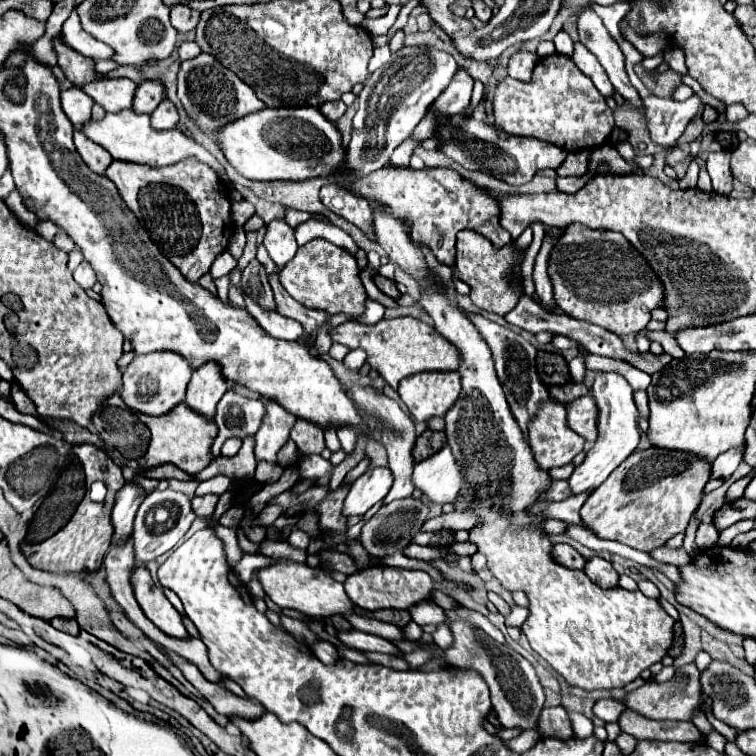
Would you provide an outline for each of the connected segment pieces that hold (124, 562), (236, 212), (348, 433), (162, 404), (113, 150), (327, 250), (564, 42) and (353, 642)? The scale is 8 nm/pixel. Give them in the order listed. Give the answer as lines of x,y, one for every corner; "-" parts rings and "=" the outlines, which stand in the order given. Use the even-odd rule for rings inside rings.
126,539
120,545
114,545
108,549
104,557
104,569
106,569
106,581
110,585
112,597
120,603
120,607
126,611
128,619
142,629
152,641
156,641
156,625
142,613
138,601
134,599
132,585
130,585
130,571
134,567
134,547
130,539
=
248,201
234,202
231,205
232,221
237,227
243,227
255,213
255,207
=
342,425
342,427
338,427
338,439
340,439
342,449
346,451
346,455
354,449
356,435
358,435
358,429
352,427
352,425
=
156,351
148,355
136,355
132,363
124,369
122,377
122,401
140,413
146,415
164,415
168,413
176,403
184,401
184,391
190,379
192,367
186,363
186,359
174,351
=
132,109
128,111
120,111
120,113
106,113
106,117
102,121
90,121
86,125
82,125
82,131
86,137
90,137
94,143
102,145
104,149
108,149
108,153
114,159
122,159
122,161
132,161
132,163
144,163
144,165
152,165
152,167
168,167
174,165
182,159
198,159
200,163
206,163
208,167
212,167
216,171
216,175
228,185
230,179
224,171
224,167
216,161
216,157
206,151
200,143
196,143
192,137
184,135
178,127
168,129
168,131
158,131
150,125
150,115
146,113
136,113
=
314,239
300,247
294,259
280,271
280,283
298,303
310,309
324,309
330,315
344,311
352,317
358,317
364,311
366,291
360,281
356,259
326,239
=
561,30
553,39
556,50
560,54
564,54
567,56
572,56
573,54
573,46
574,41
571,37
564,31
=
346,631
346,633
338,633
338,639
358,651
380,651
380,653
402,655
402,651
394,643
390,643
388,639
382,639
378,635
360,633
360,631

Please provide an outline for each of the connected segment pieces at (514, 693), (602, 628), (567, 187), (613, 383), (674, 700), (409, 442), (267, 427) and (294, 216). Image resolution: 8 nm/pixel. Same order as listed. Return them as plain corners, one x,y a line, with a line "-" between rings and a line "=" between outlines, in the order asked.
452,621
452,635
454,643
446,649
446,663
454,667
476,667
484,681
488,683
490,697
492,697
492,707
496,709
496,715
502,723
502,727
512,729
536,729
538,715
544,707
544,689
538,683
534,667
516,651
502,651
492,637
488,637
482,629
466,623
466,621
=
430,289
420,297
420,305
434,319
434,329
460,353
458,373
462,375
462,393
460,399
452,405
452,409
444,415
444,431
448,447
452,449
452,455
464,475
462,491
452,503
454,511
468,511
478,515
478,523
468,531
468,541
474,543
478,551
486,557
488,569
506,591
526,593
530,601
530,615
524,621
522,631
528,637
530,647
542,659
546,659
550,667
554,667
572,687
582,687
586,691
624,687
626,683
640,677
644,669
662,661
662,657
668,653
674,641
674,619
664,611
658,599
650,599
642,595
642,591
626,591
622,587
602,589
592,583
584,571
568,569
554,561
552,541
542,529
546,515
530,513
530,507
542,501
542,495
548,491
552,479
534,461
534,453
508,407
506,395
494,371
494,361
488,351
488,345
476,331
476,327
468,321
468,317
460,311
452,293
444,293
442,289
=
588,171
580,177
558,177
558,191
564,191
564,193
576,193
580,191
588,181
594,179
594,171
=
600,373
594,381
594,387
592,387
592,397
596,399
598,403
598,409
600,409
600,423
610,423
606,431
598,429
598,437
610,437
608,441
610,443
602,443
602,447
598,449
590,449
586,453
586,459
582,465
578,465
572,473
572,477
569,477
568,484
572,491
572,495
588,491
591,493
640,443
640,431
638,431
638,411
636,411
636,405
634,405
634,399
632,399
632,387
628,385
628,381
622,377
622,375
616,375
616,373
=
688,663
684,667
680,667
676,671
676,675
666,681
666,683
646,683
636,691
630,691
624,697
624,705
632,711
638,711
640,715
648,717
648,719
656,719
656,721
664,721
664,719
674,719
674,721
684,721
692,717
694,709
700,709
700,681
698,681
698,667
694,663
=
354,387
354,401
358,403
358,407
364,411
366,415
366,421
370,425
370,431
376,431
380,443
386,447
388,451
388,467
394,475
394,485
392,489
388,491
388,495
384,497
384,503
390,503
394,499
402,499
402,497
408,497
412,495
414,491
414,483
410,479
412,475
412,467
414,467
414,457
412,457
412,449
414,449
414,441
416,441
416,435
414,435
414,423
412,419
398,407
396,401
388,399
386,395
374,391
372,387
=
266,401
266,415
256,433
256,459
276,463
276,453
290,439
290,429
294,427
294,423
296,415
286,411
276,401
=
288,209
286,211
286,223
290,225
290,227
298,227
300,223
304,223
304,221
310,221
310,219
316,219
316,221
324,221
324,223
330,223
324,215
320,215
320,213
306,213
306,211
294,211
294,209

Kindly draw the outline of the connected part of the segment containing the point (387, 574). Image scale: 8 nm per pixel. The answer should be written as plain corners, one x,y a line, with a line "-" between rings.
376,565
376,567
368,567
368,569
362,569
362,571
356,571
354,575
350,575
344,581
344,587
348,591
348,597
352,597
352,601
362,609
368,609
368,611
388,609
388,607
410,609
412,605
430,599
430,593
434,591
434,581
424,571

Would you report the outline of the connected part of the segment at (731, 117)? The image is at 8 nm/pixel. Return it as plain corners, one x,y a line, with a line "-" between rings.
732,103
732,105
728,105
728,109
726,109
726,121
730,121
730,123
740,121
740,119
744,119
746,115
748,115
748,111
746,111
746,107
744,107
742,103

